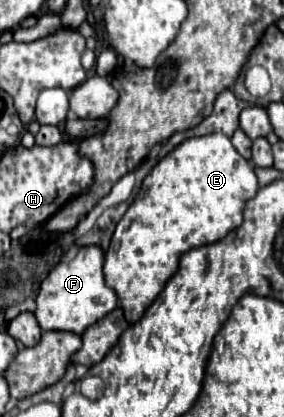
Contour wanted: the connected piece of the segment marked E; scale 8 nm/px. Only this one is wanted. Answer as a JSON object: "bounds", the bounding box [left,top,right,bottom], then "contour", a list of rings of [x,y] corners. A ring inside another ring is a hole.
{"bounds":[105,133,259,323],"contour":[[[223,133],[191,137],[177,145],[153,167],[153,171],[143,181],[141,193],[117,223],[111,245],[105,253],[105,281],[111,289],[115,289],[129,323],[137,323],[143,317],[145,309],[155,301],[165,283],[177,271],[179,257],[183,253],[215,243],[243,223],[243,207],[255,197],[257,189],[259,185],[253,167],[237,153],[237,149],[231,145],[231,139]]]}

